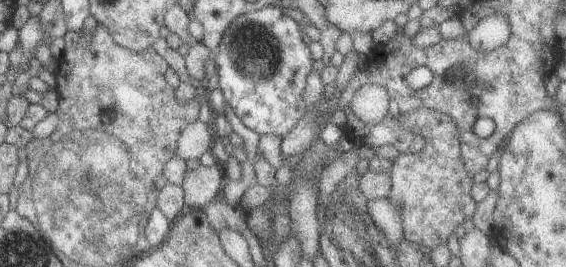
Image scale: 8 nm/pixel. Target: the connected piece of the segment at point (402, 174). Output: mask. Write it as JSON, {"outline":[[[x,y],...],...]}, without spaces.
{"outline":[[[419,109],[419,113],[407,113],[407,121],[415,123],[415,133],[424,139],[422,148],[412,154],[398,154],[392,160],[388,174],[390,177],[390,188],[386,198],[391,205],[399,211],[400,222],[402,223],[402,235],[406,240],[424,248],[434,248],[437,244],[445,242],[447,237],[453,233],[453,228],[471,218],[476,202],[471,199],[469,190],[473,181],[463,169],[459,157],[459,140],[454,121],[447,115],[437,110],[425,111]]]}

